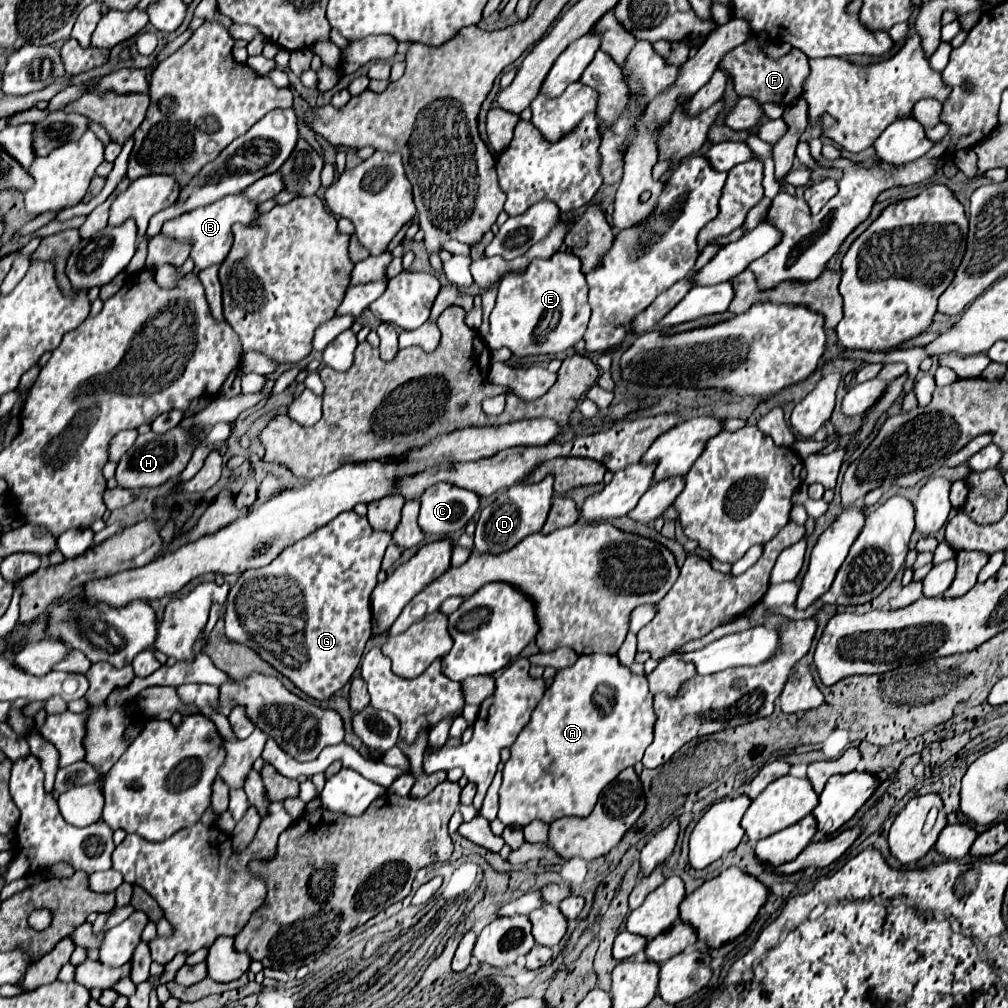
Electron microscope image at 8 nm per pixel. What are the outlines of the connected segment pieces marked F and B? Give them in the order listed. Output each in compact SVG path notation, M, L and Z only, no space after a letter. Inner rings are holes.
M750 37L746 43L728 51L718 67L734 81L738 97L752 97L760 103L794 103L796 97L800 97L800 85L804 85L804 79L808 77L808 57L804 57L802 51L792 49L780 59L768 59L756 37Z
M234 193L234 195L226 195L226 197L218 199L216 203L208 205L208 207L198 207L176 219L170 219L168 223L164 223L162 233L170 235L178 241L194 241L190 257L194 259L198 269L206 269L210 265L222 263L222 255L228 255L228 251L232 247L232 225L234 223L256 225L258 217L260 217L258 203L252 199L246 199L244 193Z

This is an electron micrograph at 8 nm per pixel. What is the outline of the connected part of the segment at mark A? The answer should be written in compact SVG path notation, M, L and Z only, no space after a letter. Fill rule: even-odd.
M582 655L578 661L556 673L554 683L544 693L528 727L510 747L512 757L502 771L500 811L498 819L504 825L526 827L532 821L554 823L562 817L586 817L600 791L618 777L626 767L634 767L646 747L652 743L656 715L652 709L652 693L644 675L632 675L630 669L618 663L616 655Z

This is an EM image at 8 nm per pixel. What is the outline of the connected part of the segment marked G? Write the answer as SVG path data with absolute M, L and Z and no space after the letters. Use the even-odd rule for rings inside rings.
M344 511L268 567L242 573L228 593L228 639L254 649L308 697L332 697L350 681L372 635L370 595L390 541L390 533L374 531L366 517Z

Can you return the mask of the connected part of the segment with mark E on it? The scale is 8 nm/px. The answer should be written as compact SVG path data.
M558 251L550 259L532 259L522 273L508 273L500 281L496 305L488 319L490 329L482 339L490 349L508 347L518 357L562 353L582 339L590 313L580 259L568 251Z

